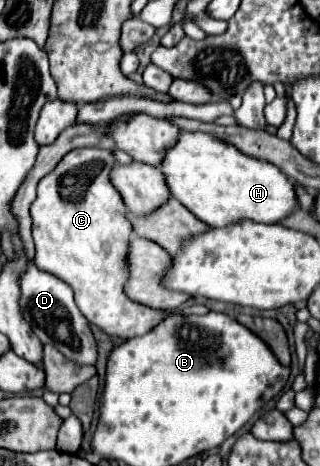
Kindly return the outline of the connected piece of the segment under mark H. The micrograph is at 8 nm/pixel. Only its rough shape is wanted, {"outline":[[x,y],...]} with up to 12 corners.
{"outline":[[183,131],[161,171],[211,227],[279,223],[295,185],[273,163]]}

